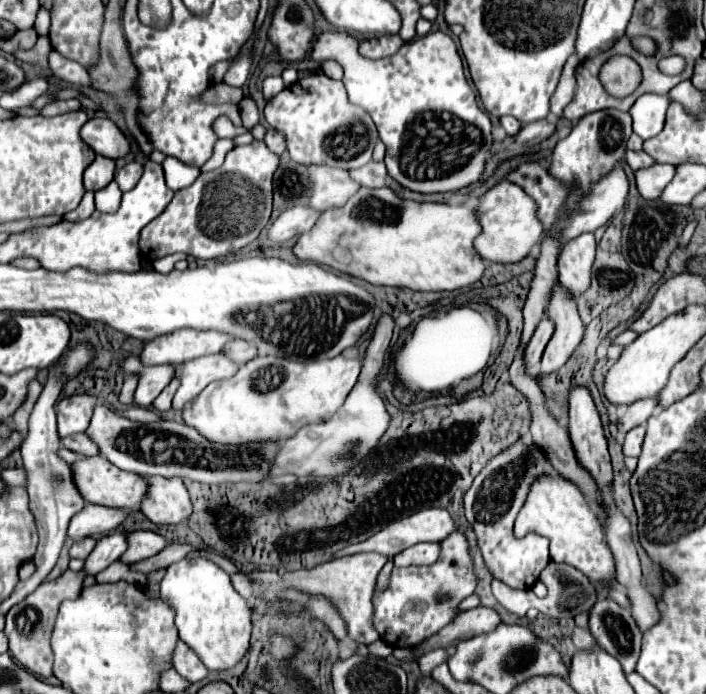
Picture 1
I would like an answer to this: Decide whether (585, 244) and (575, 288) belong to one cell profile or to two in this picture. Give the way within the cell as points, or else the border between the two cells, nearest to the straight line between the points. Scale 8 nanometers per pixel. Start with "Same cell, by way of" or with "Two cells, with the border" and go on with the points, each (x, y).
Same cell, by way of (579, 283)

